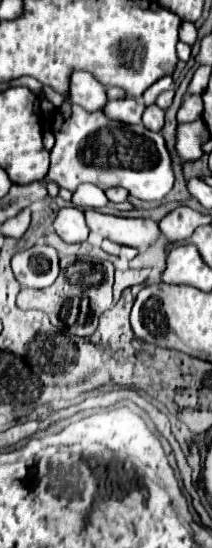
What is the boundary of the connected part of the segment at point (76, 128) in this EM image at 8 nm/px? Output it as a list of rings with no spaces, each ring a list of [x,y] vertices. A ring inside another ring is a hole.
[[[70,92],[64,94],[64,104],[54,112],[52,132],[56,136],[56,144],[50,152],[50,172],[42,184],[56,182],[58,188],[66,188],[70,192],[86,182],[96,184],[102,190],[122,186],[130,196],[144,202],[164,200],[174,186],[172,156],[162,134],[150,132],[142,124],[134,126],[110,120],[102,110],[86,112],[80,104],[72,102]]]

